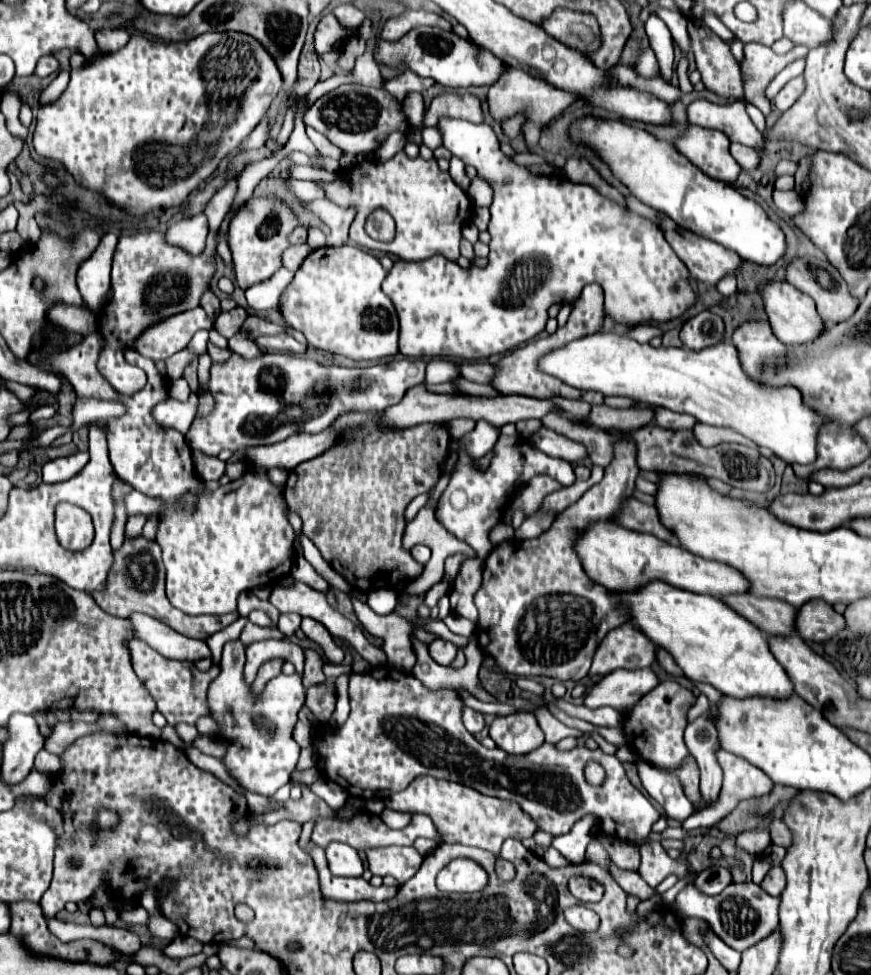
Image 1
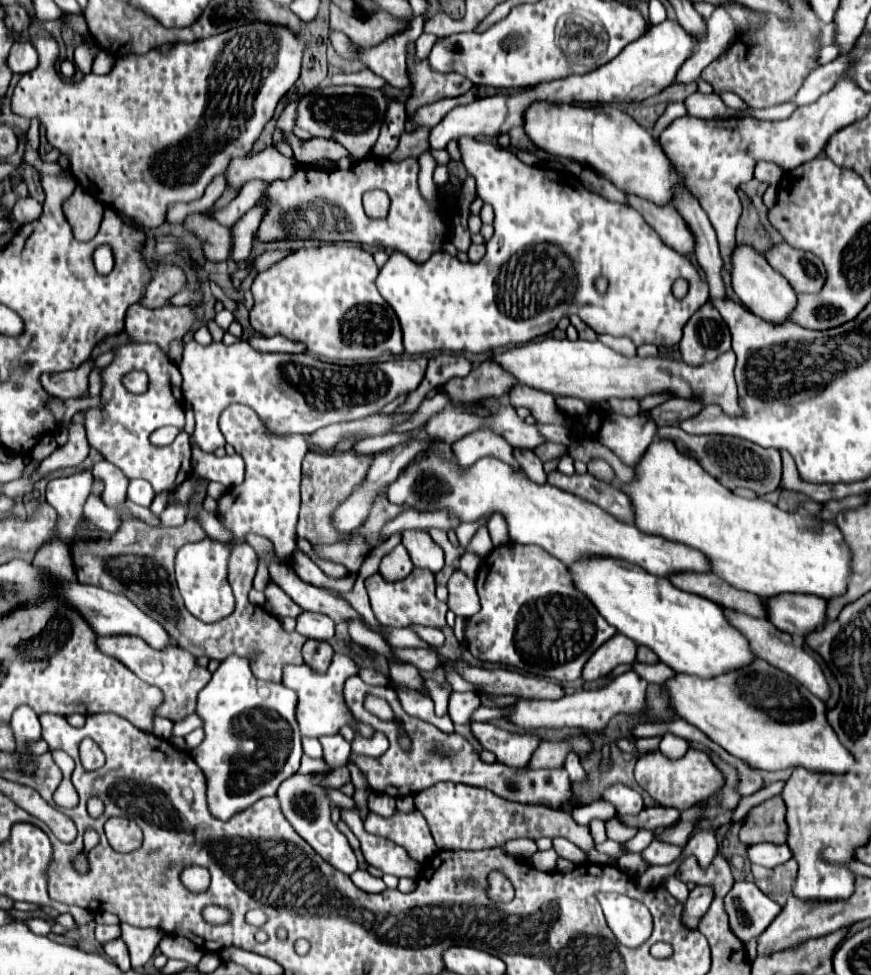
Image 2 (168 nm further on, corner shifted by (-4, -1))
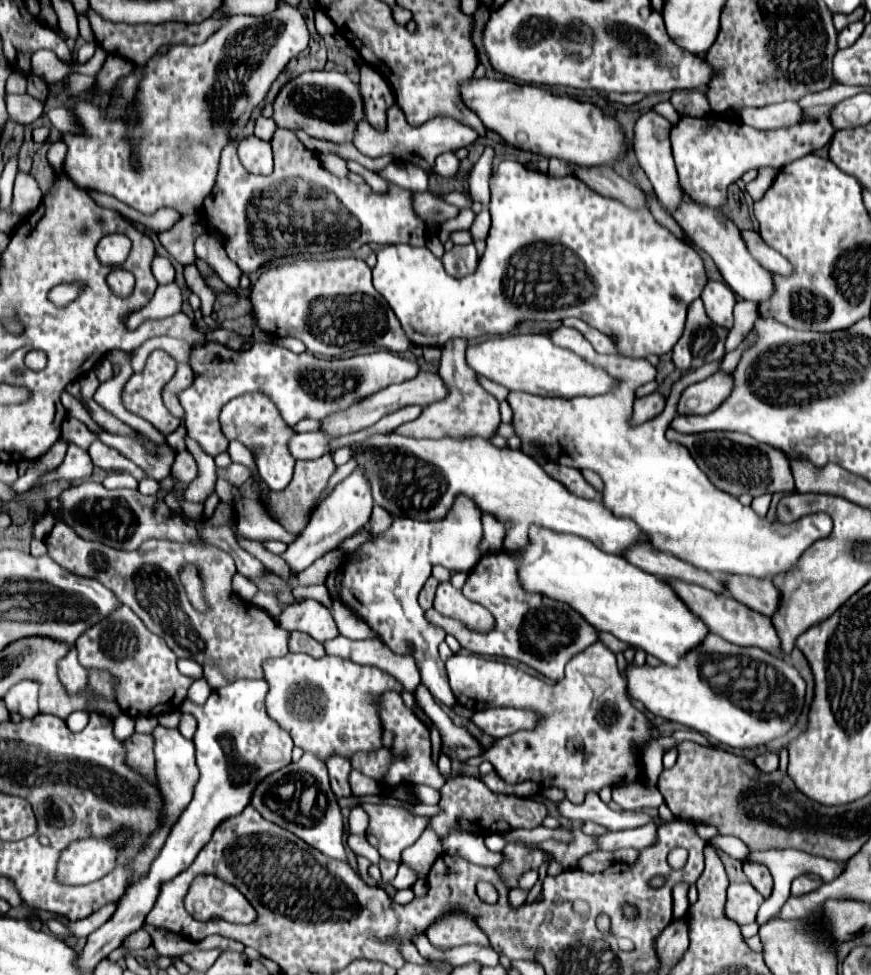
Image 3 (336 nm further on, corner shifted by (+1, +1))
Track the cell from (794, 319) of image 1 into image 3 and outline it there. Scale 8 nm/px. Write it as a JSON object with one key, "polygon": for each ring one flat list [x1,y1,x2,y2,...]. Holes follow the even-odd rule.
{"polygon":[[685,196,685,204,681,204,681,208,677,208,677,212,673,212,673,218,683,228,683,232,693,240,693,244,713,258,713,262,717,264,725,282,737,296,759,304,773,294,771,272,761,268,761,264,757,260,753,260,753,256,749,254,749,250,741,238,739,228,719,208,701,208,701,204,693,204,693,200,689,200,689,196]]}

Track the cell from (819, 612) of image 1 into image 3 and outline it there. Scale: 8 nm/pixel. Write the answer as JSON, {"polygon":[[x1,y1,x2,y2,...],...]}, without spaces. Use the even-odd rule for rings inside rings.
{"polygon":[[723,576,725,584,729,584,729,594,743,602,745,606,773,616,779,606,779,590,771,580,753,580,753,576]]}

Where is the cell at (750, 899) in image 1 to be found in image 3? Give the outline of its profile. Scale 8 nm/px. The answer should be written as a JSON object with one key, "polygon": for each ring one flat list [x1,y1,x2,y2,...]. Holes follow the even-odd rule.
{"polygon":[[731,884,727,890,725,912,737,924,751,924,757,918,757,910,763,904,763,896,749,884]]}

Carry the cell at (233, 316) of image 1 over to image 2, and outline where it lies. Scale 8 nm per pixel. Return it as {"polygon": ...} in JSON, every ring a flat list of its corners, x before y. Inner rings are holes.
{"polygon":[[322,244,300,248,254,278,252,294,256,304,250,310,250,326,264,336,282,334,290,340,300,340,308,346,310,354,324,356,330,362,400,356,404,352,400,322,390,304,376,290,378,270,380,268,376,266,372,254,360,246]]}

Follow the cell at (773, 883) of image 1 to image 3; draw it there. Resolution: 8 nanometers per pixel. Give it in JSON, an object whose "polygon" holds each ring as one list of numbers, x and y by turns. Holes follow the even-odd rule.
{"polygon":[[745,864,743,872,749,878,749,882,755,886,755,890,761,892,763,898,771,896,771,892,773,892,773,878,771,878,767,866,763,866,763,864]]}

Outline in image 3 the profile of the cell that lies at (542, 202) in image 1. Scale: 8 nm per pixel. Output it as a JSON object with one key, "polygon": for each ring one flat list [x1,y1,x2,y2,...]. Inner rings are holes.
{"polygon":[[507,160,507,162,501,162,497,170,493,170,489,184,491,184,489,210,491,210,493,226,491,226,489,236,487,236,487,250,485,250,475,274,469,274,465,278,449,276,445,272,441,260,435,258,427,248,415,248,409,244,393,244,393,246,385,246,383,250,377,252,377,266,373,268,373,286,389,302,389,306,397,314,403,330,407,332,407,336,413,344,417,344,417,346,443,346,451,338,471,340,471,338,479,338,479,336,503,336,503,334,511,332,511,328,521,320,557,322,557,320,563,320,569,316,581,318,589,326,597,328,599,332,613,336,613,342,617,344,617,352,621,356,629,356,629,358,647,358,649,354,661,356,661,354,667,354,677,344,677,340,681,338,681,332,685,328,687,308,695,298,701,296,701,292,707,284,703,260,691,246,677,240,667,228,657,224,655,218,651,216,651,212,637,212,637,208,629,208,625,204,619,204,619,200,609,200,609,198,593,192,591,188,585,188,585,184,581,184,581,180,577,180,577,178,569,178,569,176,551,178,547,174,527,170,519,162]]}

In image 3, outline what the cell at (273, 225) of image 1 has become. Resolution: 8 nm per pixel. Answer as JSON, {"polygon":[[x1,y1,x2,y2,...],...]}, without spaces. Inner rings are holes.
{"polygon":[[197,214,183,216,173,228,159,232,159,242,179,264,187,266,195,262,193,242,203,232,205,232,205,226]]}

